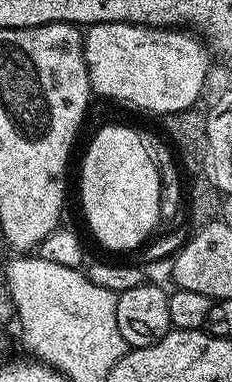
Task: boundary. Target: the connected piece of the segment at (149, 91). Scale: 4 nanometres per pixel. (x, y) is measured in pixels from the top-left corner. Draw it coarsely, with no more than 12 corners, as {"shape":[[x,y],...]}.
{"shape":[[94,22],[97,95],[163,116],[197,105],[210,50],[191,29]]}

